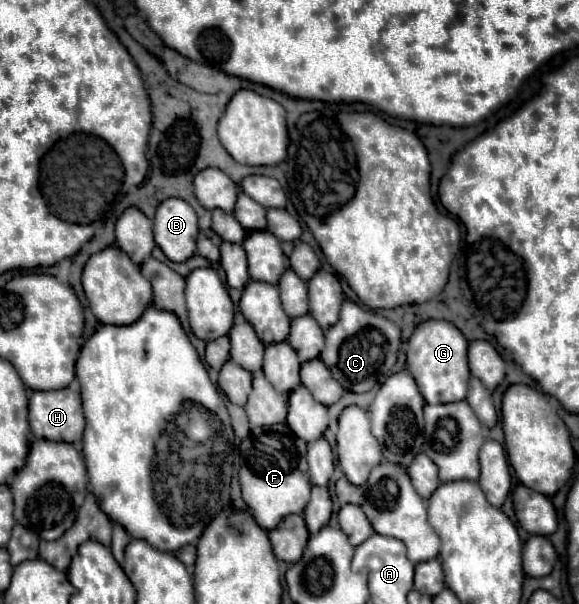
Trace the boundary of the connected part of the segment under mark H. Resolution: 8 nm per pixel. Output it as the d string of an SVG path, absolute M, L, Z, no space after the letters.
M71 387L33 393L29 399L29 425L39 439L79 443L85 429L81 395Z

